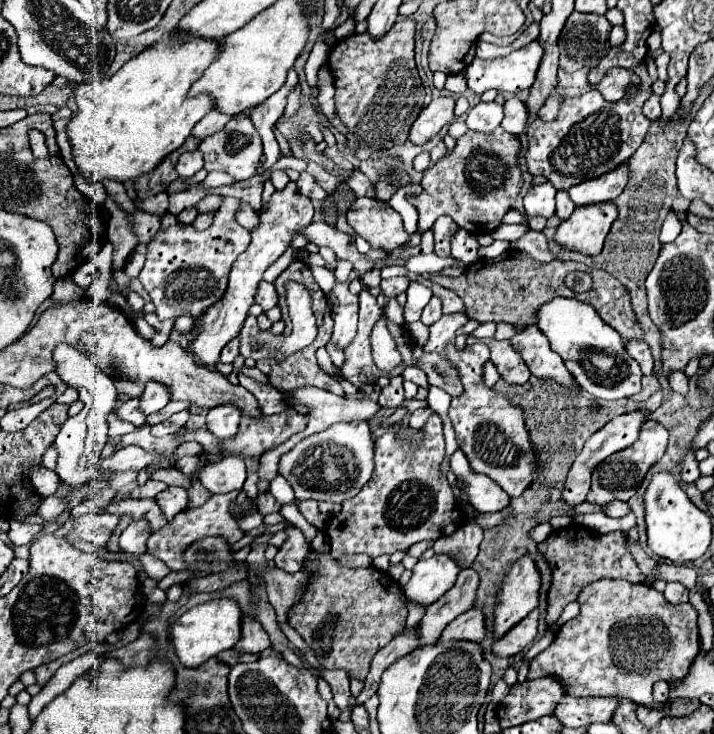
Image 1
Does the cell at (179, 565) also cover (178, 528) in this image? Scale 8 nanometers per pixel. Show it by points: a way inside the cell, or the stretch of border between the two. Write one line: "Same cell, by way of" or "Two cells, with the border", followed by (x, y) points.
Same cell, by way of (177, 547)

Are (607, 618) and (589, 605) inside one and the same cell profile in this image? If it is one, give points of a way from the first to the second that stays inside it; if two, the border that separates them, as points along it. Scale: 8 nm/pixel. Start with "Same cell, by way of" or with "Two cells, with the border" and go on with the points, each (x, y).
Same cell, by way of (596, 614)

